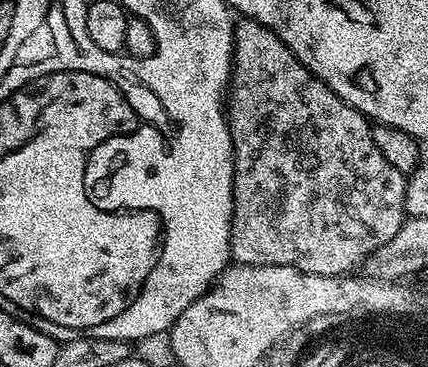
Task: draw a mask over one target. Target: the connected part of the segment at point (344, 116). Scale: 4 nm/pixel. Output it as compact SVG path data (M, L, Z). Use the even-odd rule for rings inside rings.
M241 19L236 22L233 31L235 46L235 72L231 88L227 94L227 116L229 130L233 136L233 222L231 223L232 260L238 265L278 265L279 267L295 267L299 271L307 271L315 275L331 275L344 277L360 270L371 254L380 245L391 243L395 235L405 226L407 214L405 210L406 174L401 173L387 158L383 151L375 145L370 118L364 117L355 107L351 107L335 91L331 91L329 82L321 80L318 74L310 71L295 54L289 50L267 27L258 21Z

